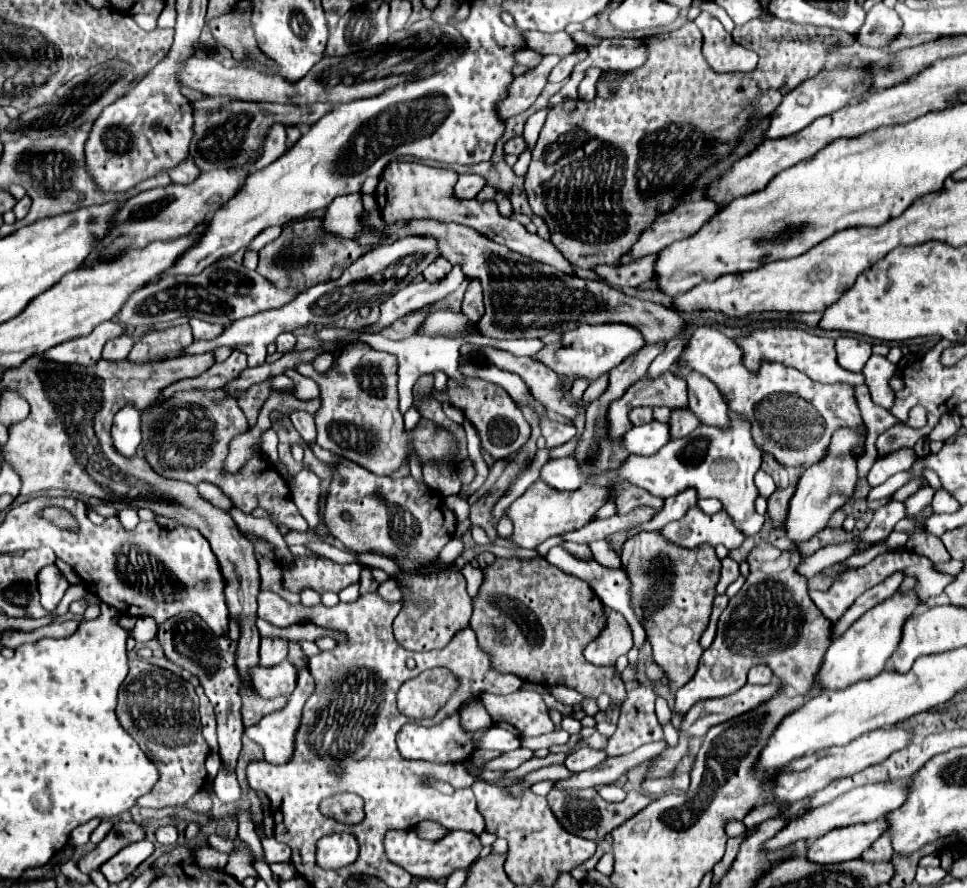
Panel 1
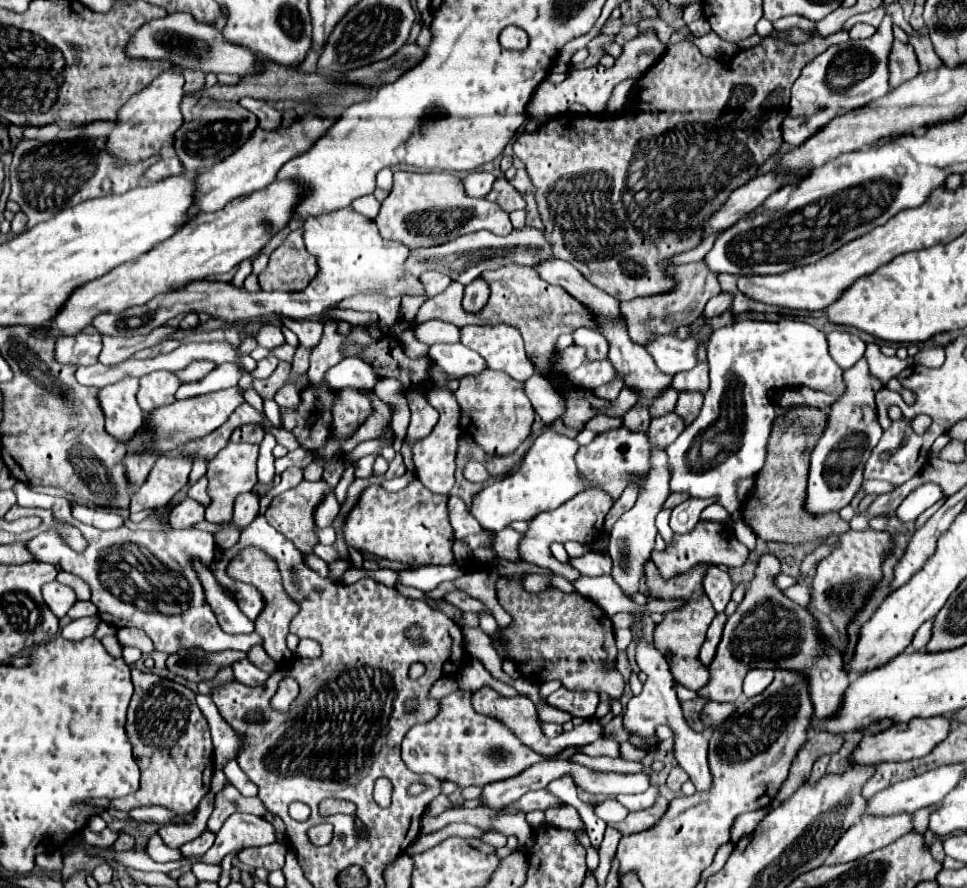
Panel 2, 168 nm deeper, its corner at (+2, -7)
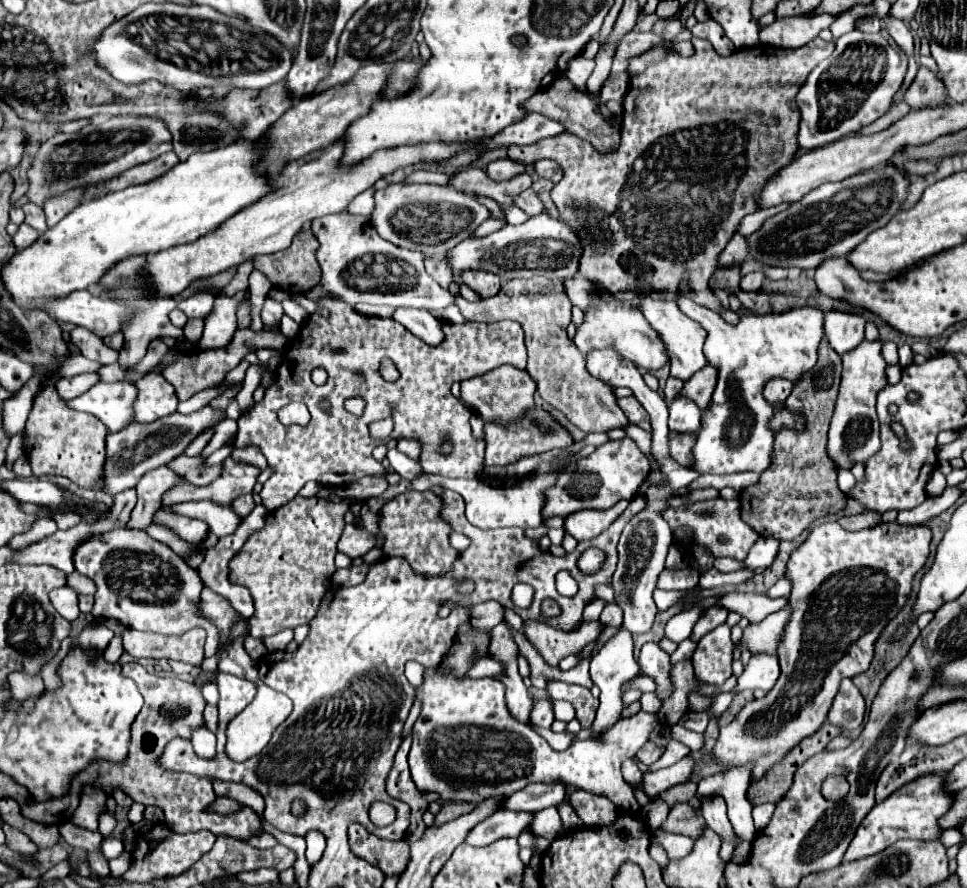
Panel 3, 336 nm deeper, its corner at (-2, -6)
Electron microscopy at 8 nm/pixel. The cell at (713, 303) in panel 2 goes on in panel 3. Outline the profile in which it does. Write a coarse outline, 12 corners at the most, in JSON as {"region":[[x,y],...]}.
{"region":[[752,272],[742,278],[742,290],[758,290],[764,272]]}

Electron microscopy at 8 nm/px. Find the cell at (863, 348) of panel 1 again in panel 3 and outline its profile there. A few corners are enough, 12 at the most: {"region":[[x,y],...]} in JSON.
{"region":[[828,310],[824,330],[838,354],[864,340],[860,314]]}

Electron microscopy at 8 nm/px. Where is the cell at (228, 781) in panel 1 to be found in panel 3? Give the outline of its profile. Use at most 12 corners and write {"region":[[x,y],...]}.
{"region":[[272,834],[252,836],[248,844],[254,848],[274,848],[278,842]]}

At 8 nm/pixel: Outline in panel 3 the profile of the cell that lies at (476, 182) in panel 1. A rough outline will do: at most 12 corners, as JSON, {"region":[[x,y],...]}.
{"region":[[512,158],[490,162],[492,180],[510,180],[526,172],[526,164]]}

